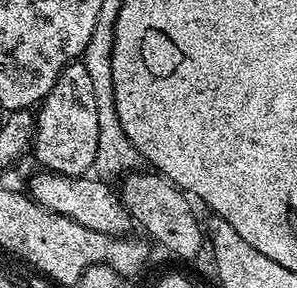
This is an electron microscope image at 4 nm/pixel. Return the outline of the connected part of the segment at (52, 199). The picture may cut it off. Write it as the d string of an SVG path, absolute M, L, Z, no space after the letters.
M38 172L30 182L28 193L35 202L44 208L56 212L60 216L68 216L68 220L76 220L76 224L84 224L84 228L92 228L92 232L107 234L113 238L121 238L135 229L136 223L131 218L128 208L124 208L119 191L114 190L109 181L97 176L69 178L63 174Z

